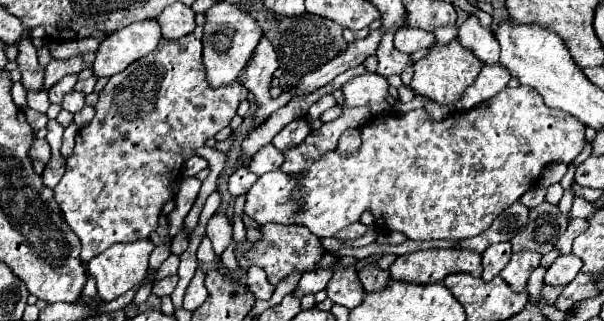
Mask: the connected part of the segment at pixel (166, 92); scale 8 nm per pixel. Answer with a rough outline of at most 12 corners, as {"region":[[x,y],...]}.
{"region":[[203,28],[111,76],[53,192],[85,264],[145,240],[249,90]]}

